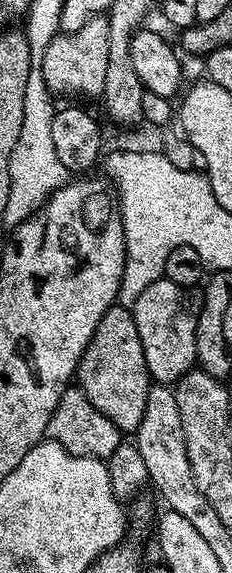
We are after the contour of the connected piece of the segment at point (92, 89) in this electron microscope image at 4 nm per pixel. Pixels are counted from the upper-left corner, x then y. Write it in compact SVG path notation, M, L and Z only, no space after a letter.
M105 16L88 18L84 28L71 34L59 33L42 53L42 78L54 94L79 94L97 99L104 92L108 69L108 20Z

